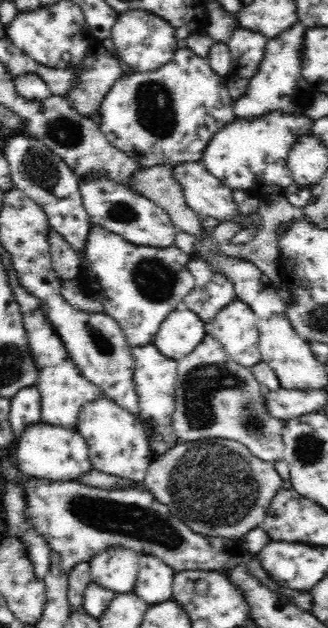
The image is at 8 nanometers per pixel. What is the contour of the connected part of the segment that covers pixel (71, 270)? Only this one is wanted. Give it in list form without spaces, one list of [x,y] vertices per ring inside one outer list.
[[[50,225],[48,228],[48,243],[50,246],[51,265],[61,280],[73,282],[73,279],[83,276],[80,256],[74,247]]]

